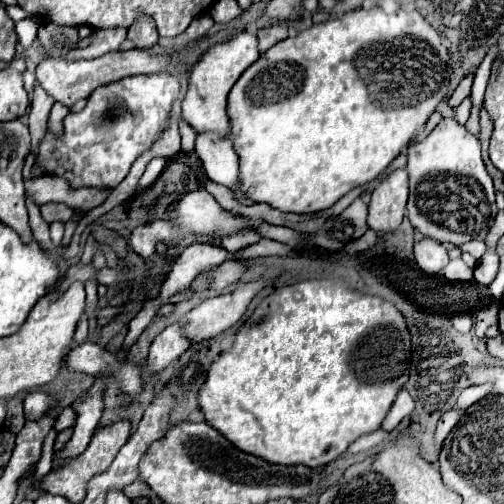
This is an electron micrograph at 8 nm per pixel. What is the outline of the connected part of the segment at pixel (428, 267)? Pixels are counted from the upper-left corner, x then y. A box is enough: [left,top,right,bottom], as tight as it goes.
[413,238,449,274]

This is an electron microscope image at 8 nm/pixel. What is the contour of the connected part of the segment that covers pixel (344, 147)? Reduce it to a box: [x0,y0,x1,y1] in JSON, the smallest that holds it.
[229,6,453,214]

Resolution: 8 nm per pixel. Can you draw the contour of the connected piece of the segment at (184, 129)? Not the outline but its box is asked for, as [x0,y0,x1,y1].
[179,118,195,152]

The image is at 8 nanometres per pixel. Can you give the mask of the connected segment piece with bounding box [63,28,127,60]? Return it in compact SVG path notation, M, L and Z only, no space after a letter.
M125 28L95 30L93 38L91 38L91 44L87 48L83 48L83 50L71 50L69 54L63 56L63 60L79 60L79 58L93 60L93 58L99 58L99 54L103 56L109 50L117 50L123 44L125 34L127 34Z

